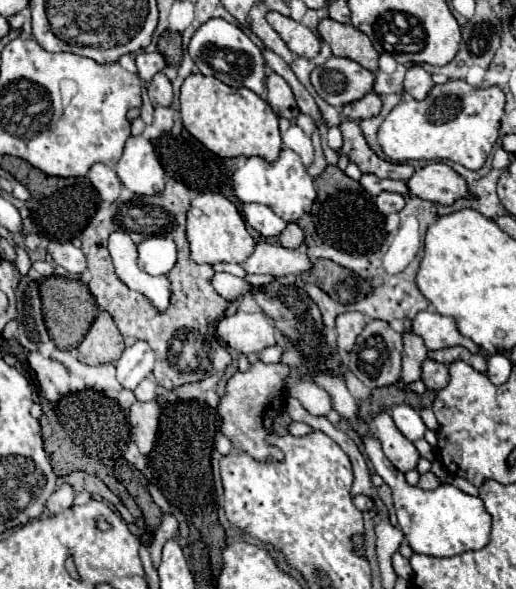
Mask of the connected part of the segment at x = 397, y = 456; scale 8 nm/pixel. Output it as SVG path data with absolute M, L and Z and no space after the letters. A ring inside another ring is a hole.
M388 412L378 414L368 424L368 430L370 430L370 434L374 434L380 440L386 458L400 472L408 472L408 470L414 470L416 468L416 464L420 460L420 454L414 448L414 444L400 434L400 430L396 428L396 424L392 422L392 418L390 418Z

